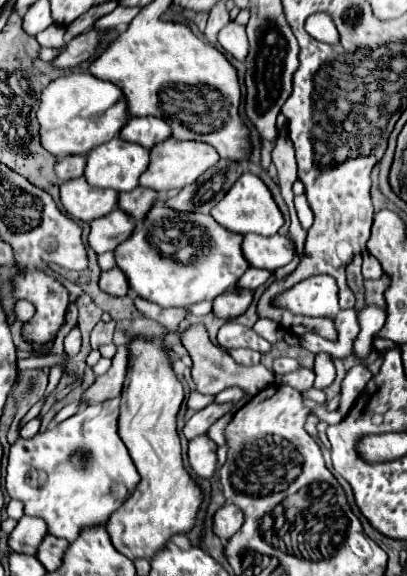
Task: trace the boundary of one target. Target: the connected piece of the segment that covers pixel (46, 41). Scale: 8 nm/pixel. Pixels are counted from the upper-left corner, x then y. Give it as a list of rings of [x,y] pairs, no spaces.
[[[52,25],[44,29],[42,33],[36,35],[40,47],[52,47],[52,49],[62,49],[64,47],[64,27],[62,25]]]

